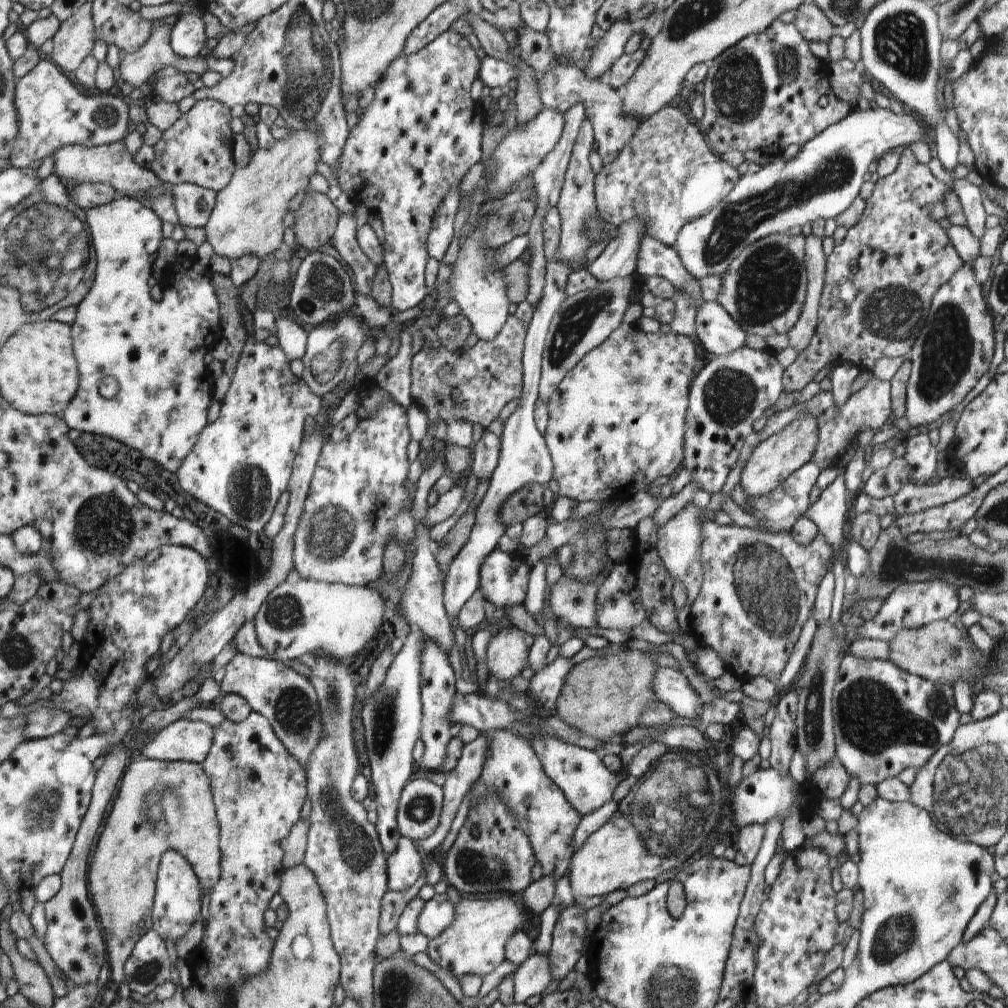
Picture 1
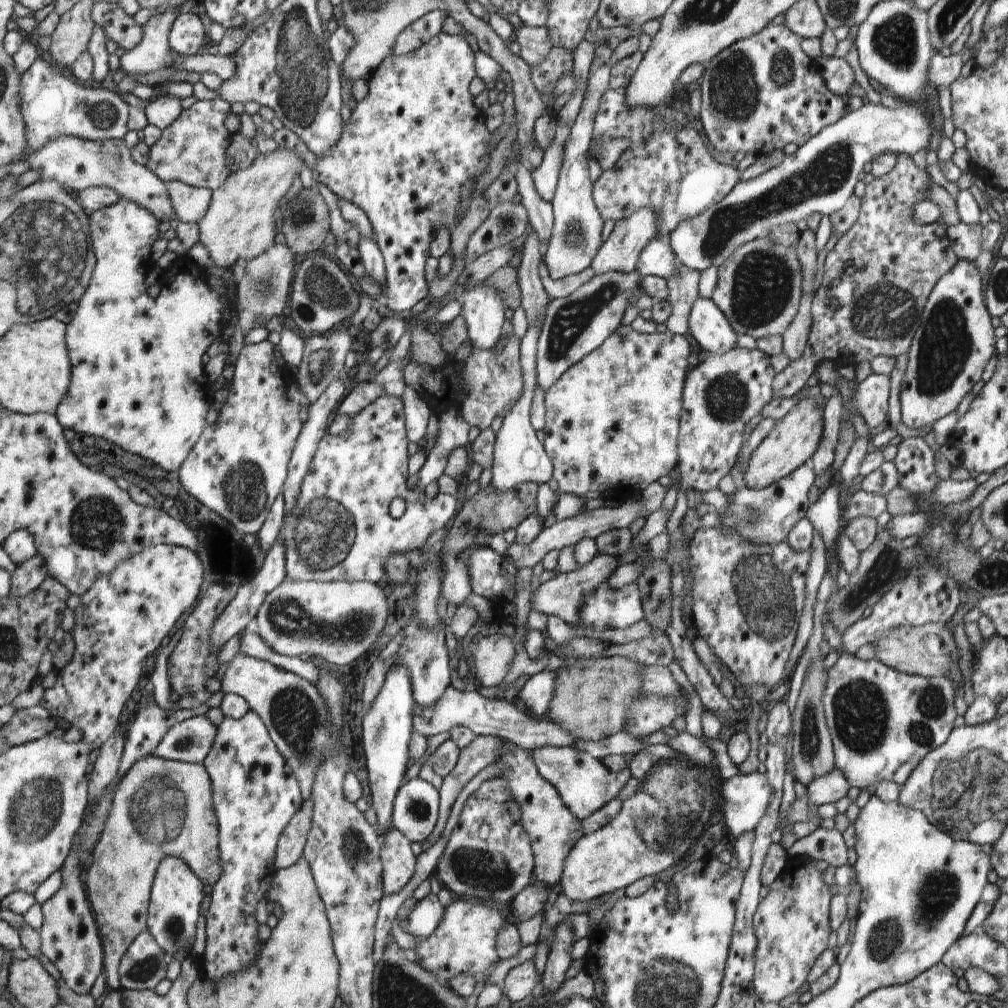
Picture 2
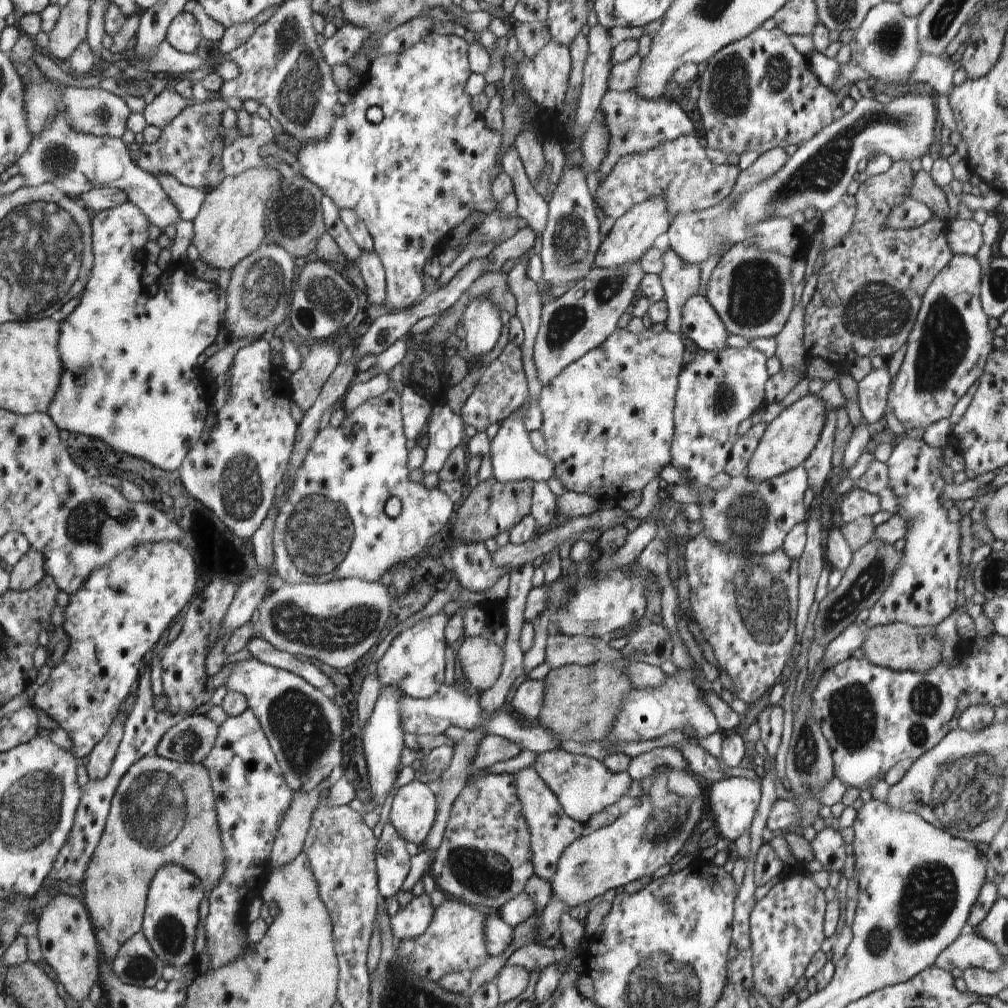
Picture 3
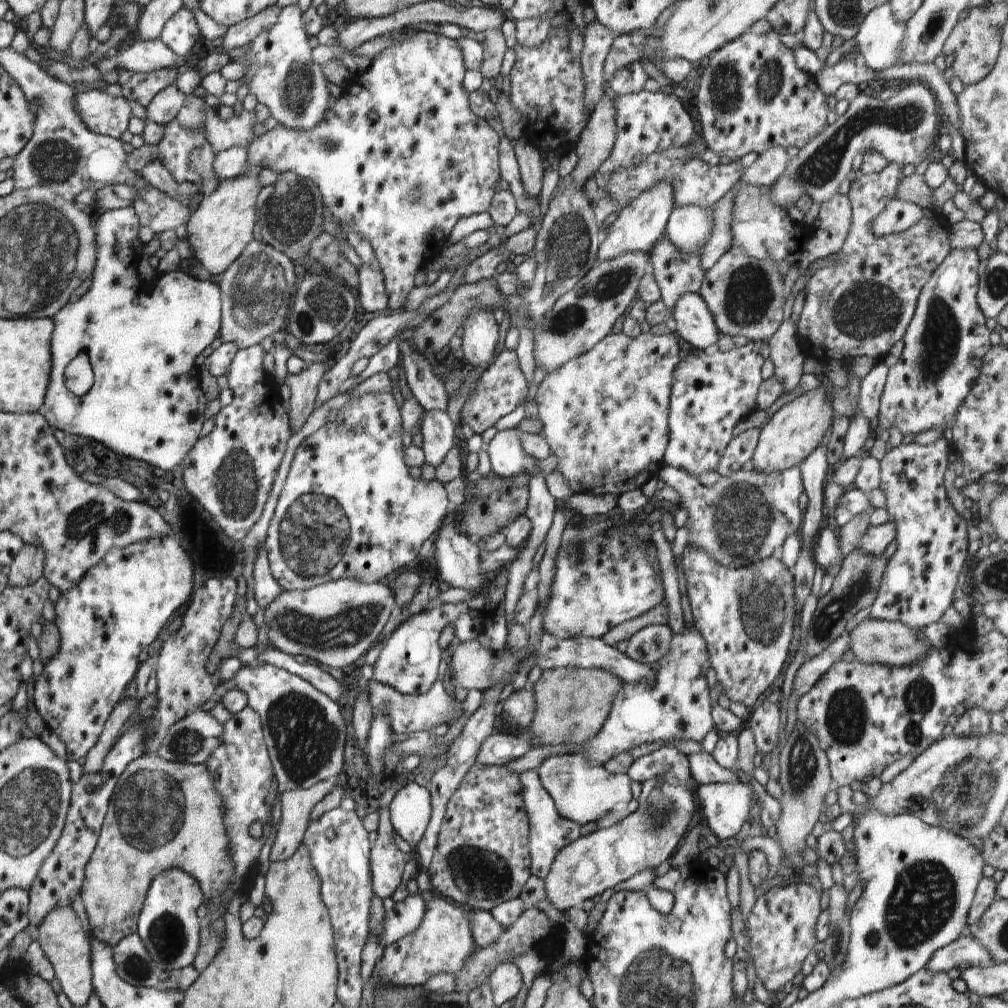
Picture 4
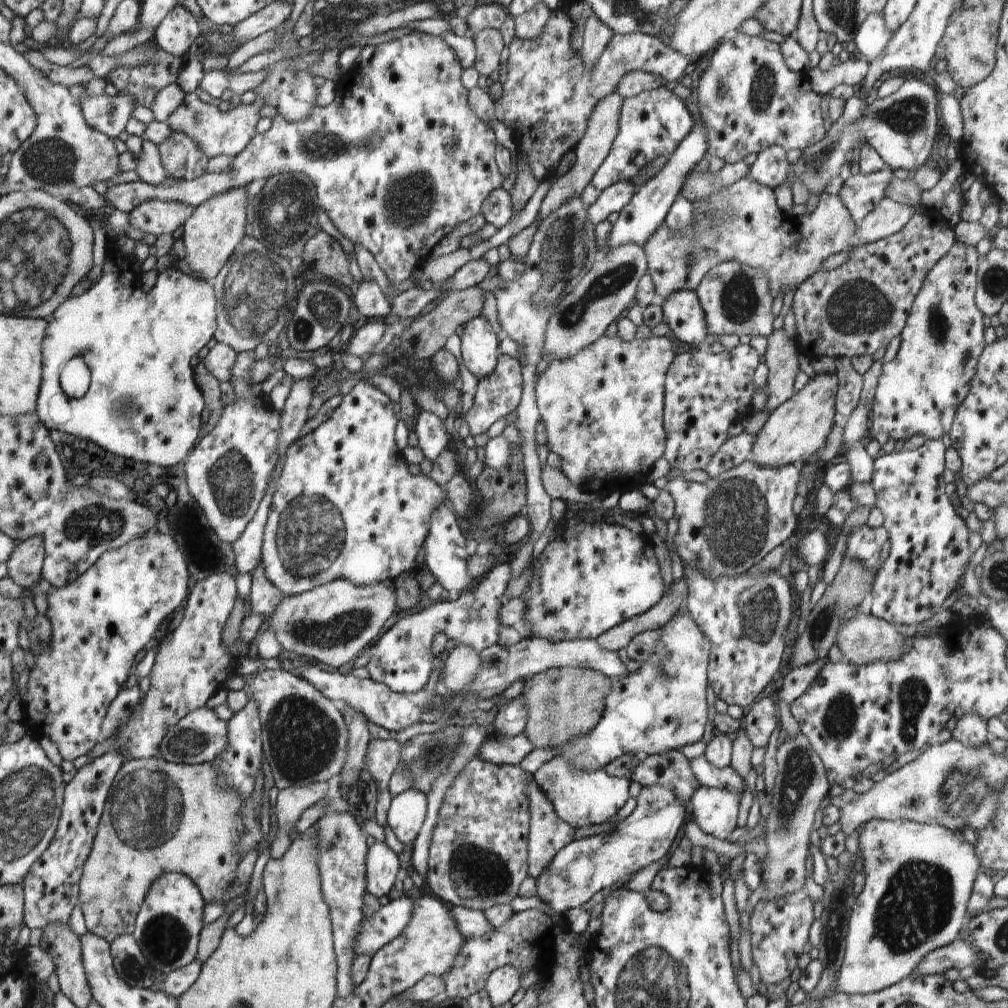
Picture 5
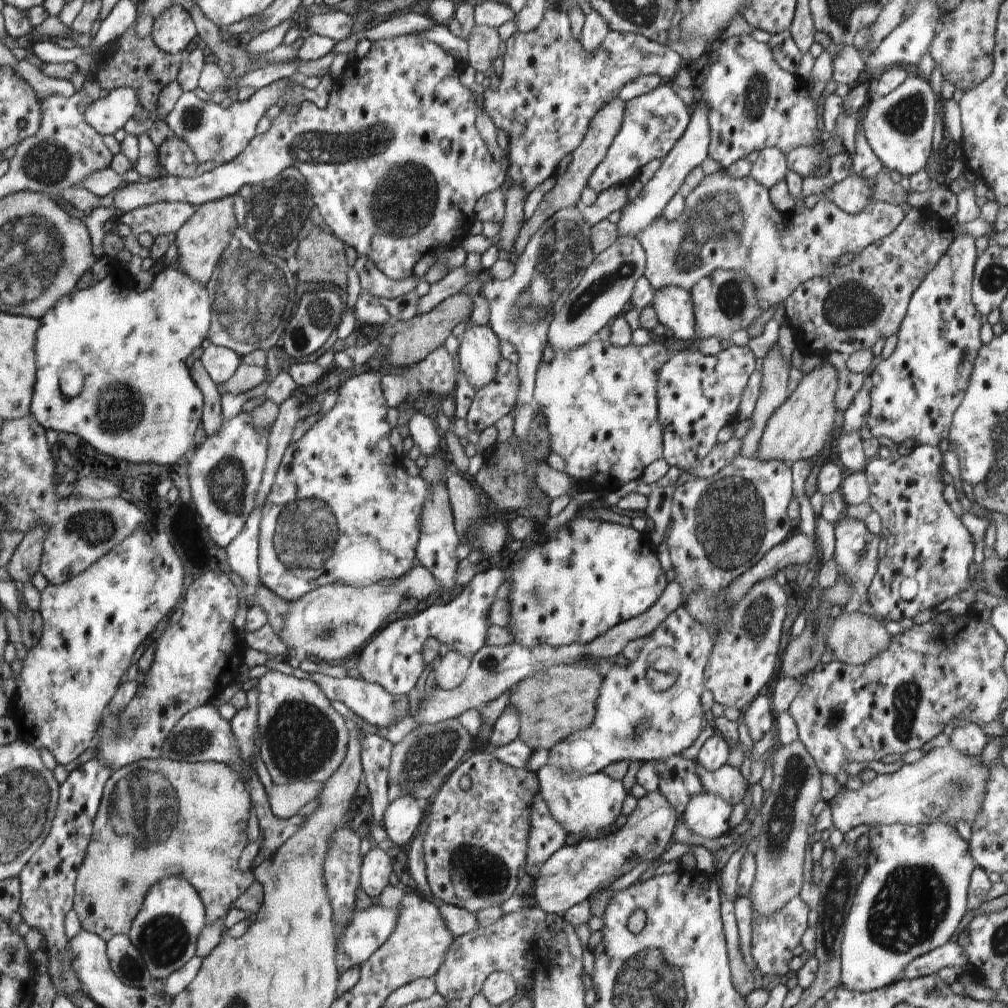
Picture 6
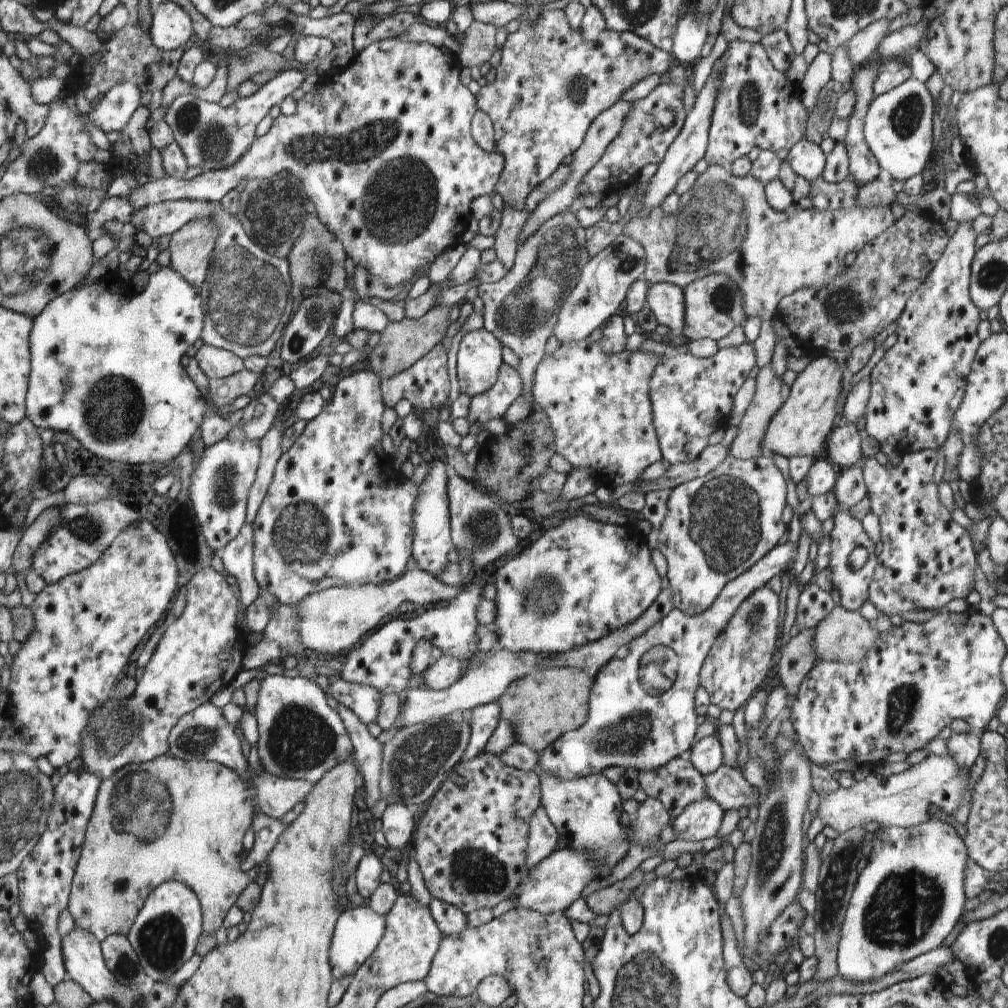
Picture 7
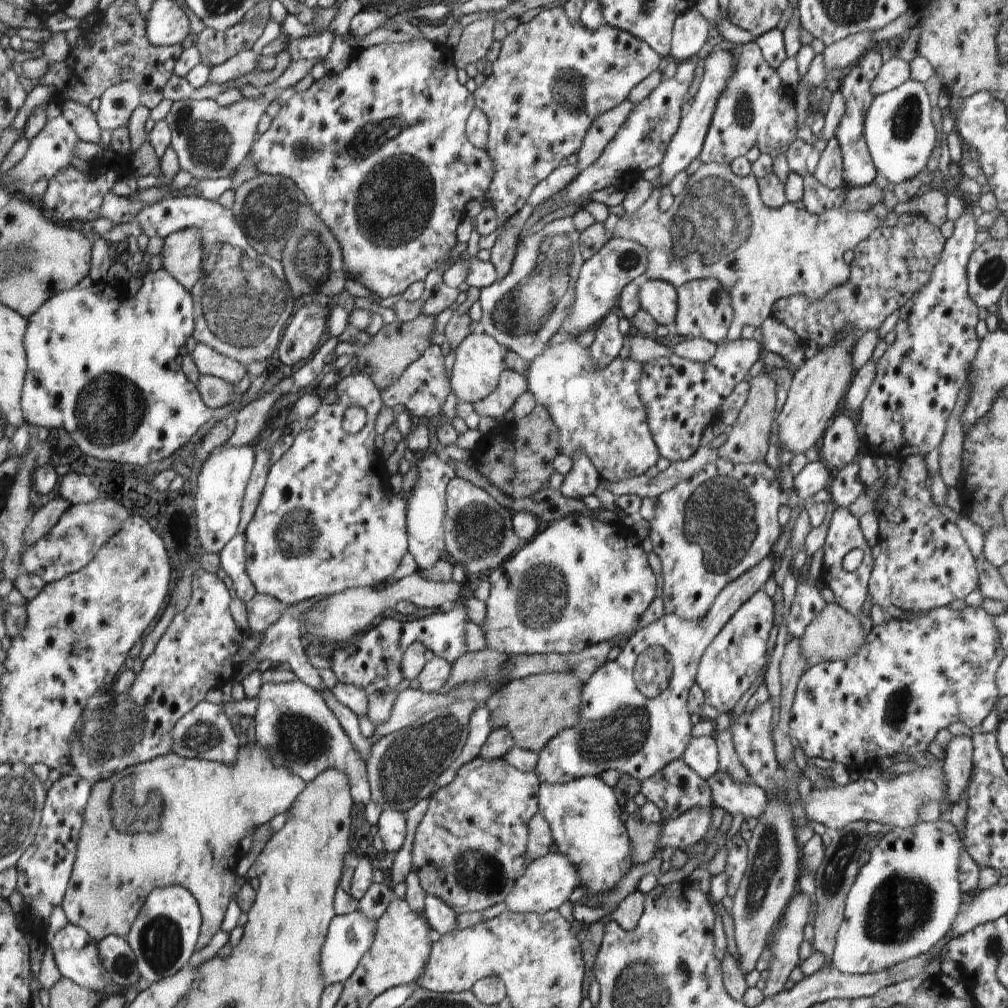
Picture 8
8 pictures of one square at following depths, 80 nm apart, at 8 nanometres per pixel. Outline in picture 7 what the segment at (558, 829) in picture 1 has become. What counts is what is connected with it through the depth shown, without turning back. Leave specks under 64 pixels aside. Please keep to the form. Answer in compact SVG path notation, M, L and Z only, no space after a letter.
M540 805L532 814L529 822L529 837L527 838L526 868L530 870L556 848L559 834L544 807Z

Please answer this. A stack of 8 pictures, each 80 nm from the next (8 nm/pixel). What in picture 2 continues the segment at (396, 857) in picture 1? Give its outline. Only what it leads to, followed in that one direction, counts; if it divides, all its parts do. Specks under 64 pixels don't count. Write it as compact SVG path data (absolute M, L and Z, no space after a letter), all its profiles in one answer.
M390 828L383 838L386 848L382 849L382 867L385 868L385 896L400 892L416 872L416 860L410 840L396 828Z

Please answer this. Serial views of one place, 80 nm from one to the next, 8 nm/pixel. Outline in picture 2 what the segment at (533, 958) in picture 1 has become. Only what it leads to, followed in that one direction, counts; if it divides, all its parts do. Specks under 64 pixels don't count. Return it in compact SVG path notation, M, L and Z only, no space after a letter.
M534 959L512 968L501 987L510 1003L520 1002L529 995L533 995L534 988L541 984L542 976L536 972Z

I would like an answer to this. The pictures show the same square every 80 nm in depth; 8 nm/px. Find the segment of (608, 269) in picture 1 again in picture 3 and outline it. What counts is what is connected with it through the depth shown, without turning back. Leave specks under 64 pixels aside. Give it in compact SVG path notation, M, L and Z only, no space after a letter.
M650 198L635 205L627 214L616 220L614 227L603 238L596 254L593 268L618 268L636 262L654 246L654 241L670 227L672 218L668 214L666 202L662 198Z

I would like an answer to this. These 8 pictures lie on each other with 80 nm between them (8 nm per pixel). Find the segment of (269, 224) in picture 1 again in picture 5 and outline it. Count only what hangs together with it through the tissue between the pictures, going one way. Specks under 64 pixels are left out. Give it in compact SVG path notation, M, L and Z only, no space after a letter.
M246 187L213 196L193 209L188 220L182 225L180 240L185 248L184 259L192 270L198 271L200 279L213 284L214 277L226 262L230 261L234 250L244 240L244 227L247 223Z

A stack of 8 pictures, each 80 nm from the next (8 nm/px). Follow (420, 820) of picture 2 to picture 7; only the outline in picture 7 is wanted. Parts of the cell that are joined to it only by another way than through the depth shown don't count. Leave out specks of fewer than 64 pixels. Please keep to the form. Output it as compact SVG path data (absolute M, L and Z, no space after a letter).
M404 803L388 805L381 817L382 832L388 842L388 848L402 850L417 824L415 808L407 807Z

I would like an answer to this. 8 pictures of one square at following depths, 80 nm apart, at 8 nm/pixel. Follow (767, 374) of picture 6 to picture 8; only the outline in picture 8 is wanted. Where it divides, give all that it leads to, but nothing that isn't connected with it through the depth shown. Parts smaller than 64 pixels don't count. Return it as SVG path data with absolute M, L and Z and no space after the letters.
M763 372L751 378L746 402L731 426L730 434L726 436L726 441L717 450L719 458L733 462L735 465L747 465L748 463L765 460L766 453L768 452L770 426L772 426L775 418L776 391L778 387L779 385Z

